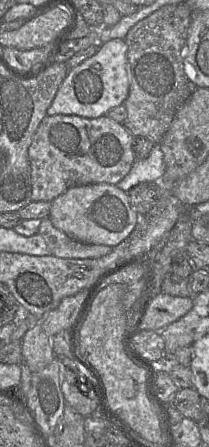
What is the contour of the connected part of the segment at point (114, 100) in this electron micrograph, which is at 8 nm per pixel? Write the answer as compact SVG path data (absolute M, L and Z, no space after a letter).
M124 39L109 40L103 43L92 57L69 69L47 109L47 115L99 118L106 115L114 107L122 105L129 92L127 49Z

